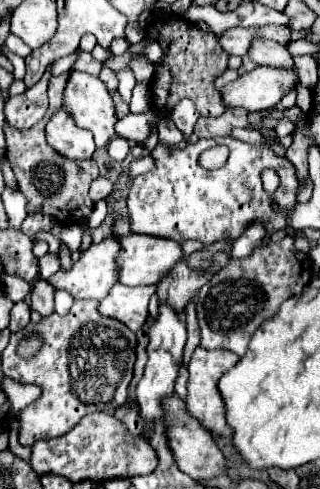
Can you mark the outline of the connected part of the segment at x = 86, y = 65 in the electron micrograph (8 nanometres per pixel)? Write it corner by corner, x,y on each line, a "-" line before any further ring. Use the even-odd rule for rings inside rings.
81,52
73,64
73,70
86,72
88,74
97,76
102,68
102,63
93,58
91,53

